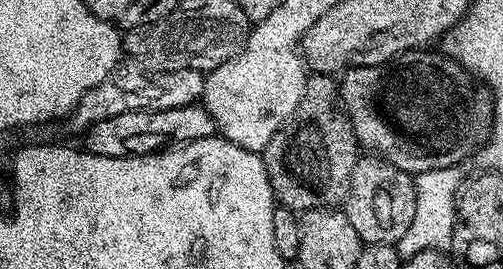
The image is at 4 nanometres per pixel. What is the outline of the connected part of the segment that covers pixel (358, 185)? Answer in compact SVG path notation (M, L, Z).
M364 156L357 160L350 175L350 187L348 188L348 196L344 198L342 211L350 219L354 231L358 231L364 245L396 245L409 230L411 223L414 222L416 182L413 174L394 167L394 163L390 163L385 157Z

